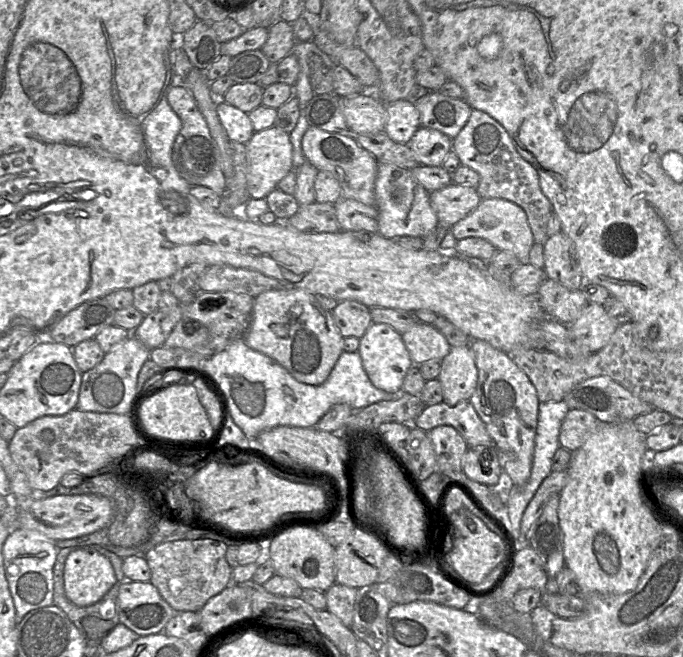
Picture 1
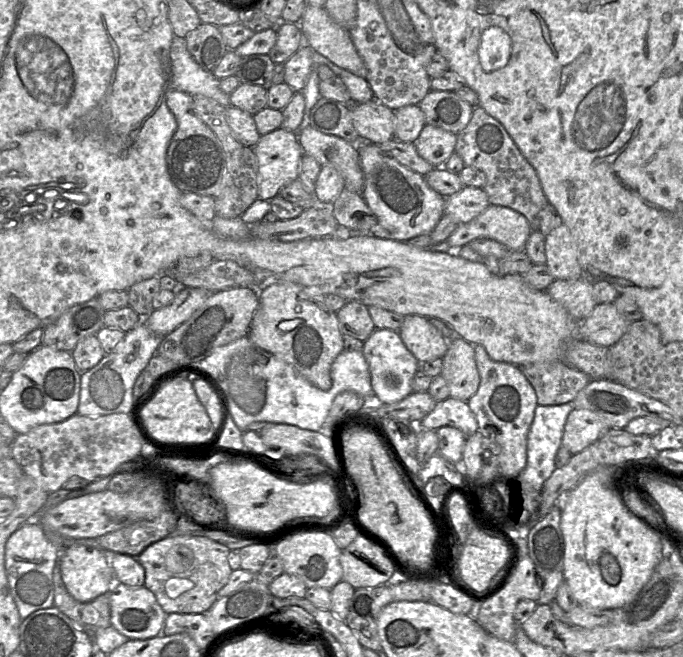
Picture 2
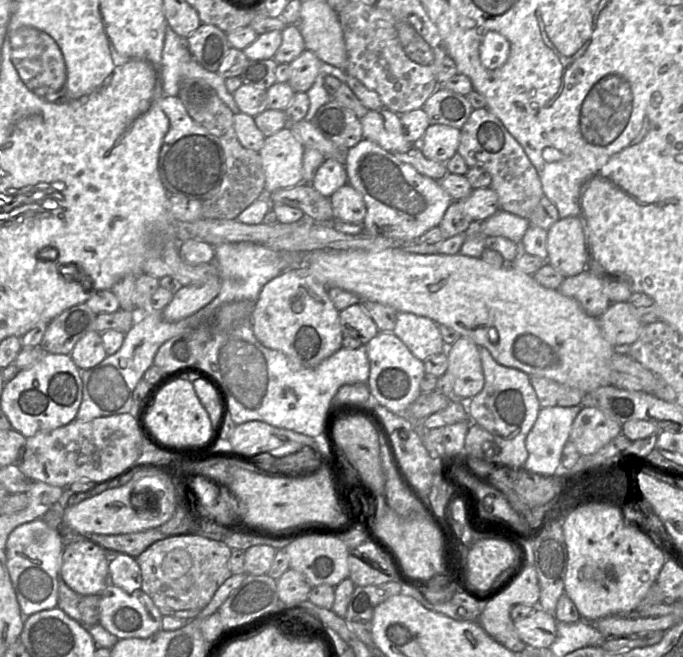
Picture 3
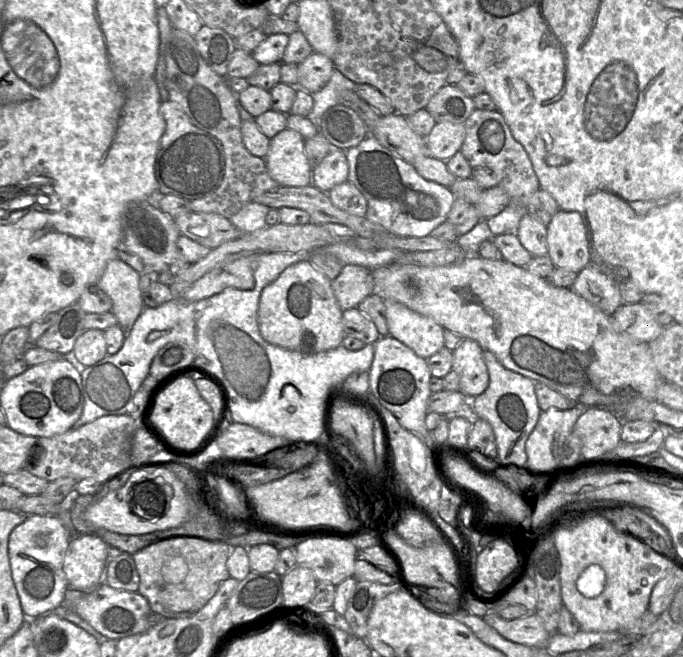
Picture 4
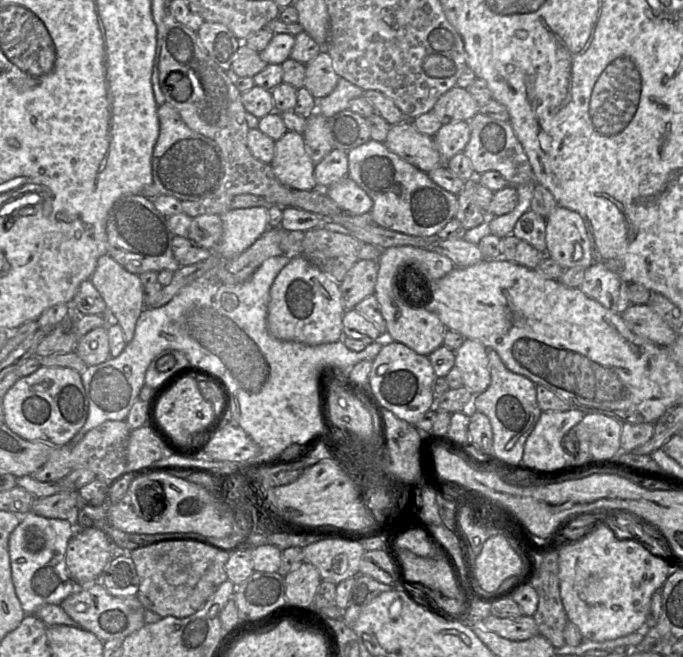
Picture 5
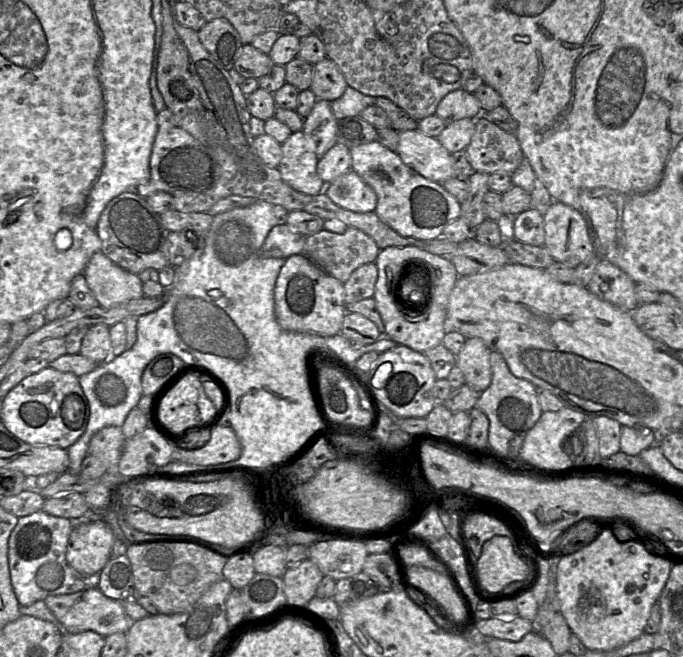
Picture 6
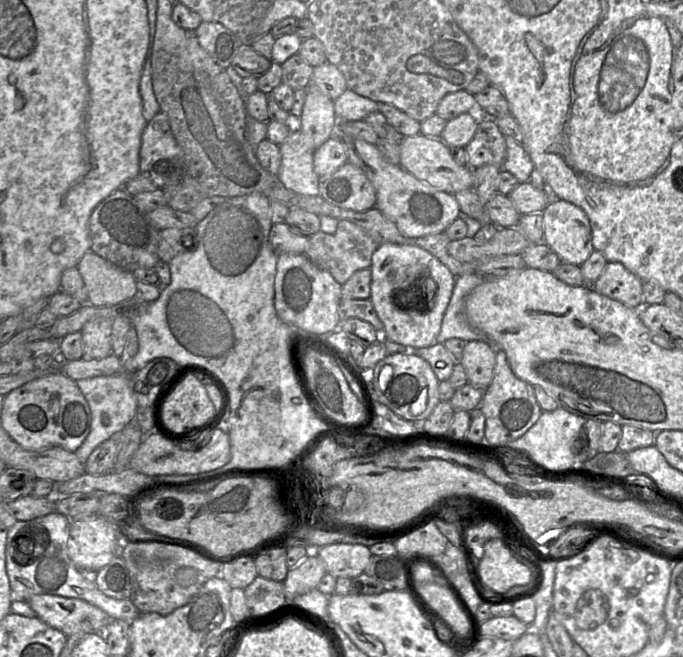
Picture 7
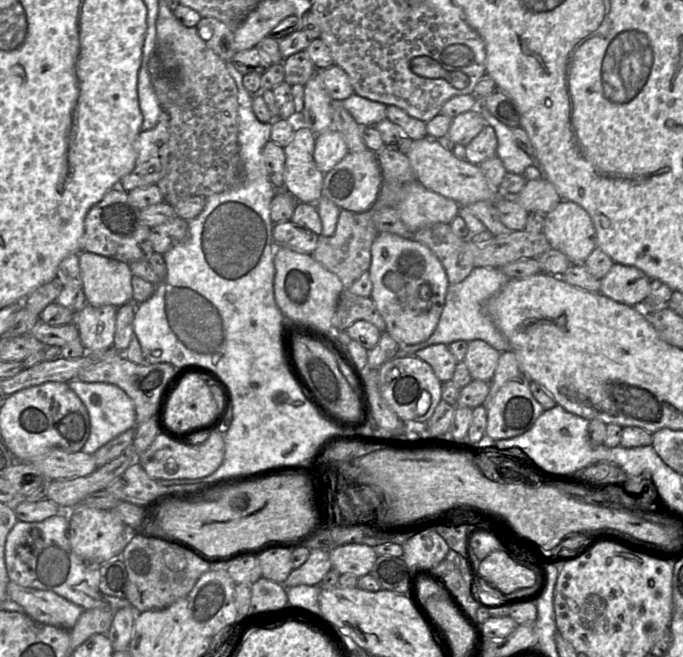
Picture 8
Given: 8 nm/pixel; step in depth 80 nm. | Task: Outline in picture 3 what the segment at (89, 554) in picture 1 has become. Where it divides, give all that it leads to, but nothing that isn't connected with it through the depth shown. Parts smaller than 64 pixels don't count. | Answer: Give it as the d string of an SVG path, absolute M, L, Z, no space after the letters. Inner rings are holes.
M87 540L66 546L60 577L74 592L88 596L102 593L109 581L109 554Z

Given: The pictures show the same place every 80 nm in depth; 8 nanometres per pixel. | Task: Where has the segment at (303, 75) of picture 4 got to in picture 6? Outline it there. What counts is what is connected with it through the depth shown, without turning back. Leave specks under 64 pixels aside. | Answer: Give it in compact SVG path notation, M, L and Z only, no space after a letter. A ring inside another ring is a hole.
M326 57L313 65L309 89L317 99L332 102L344 94L347 86L344 75L330 58Z

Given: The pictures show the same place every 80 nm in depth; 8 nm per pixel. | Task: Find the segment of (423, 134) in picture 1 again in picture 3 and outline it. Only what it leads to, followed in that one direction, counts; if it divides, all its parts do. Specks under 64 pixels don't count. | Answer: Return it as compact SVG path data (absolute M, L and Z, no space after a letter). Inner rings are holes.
M430 124L417 146L426 158L446 163L457 153L460 134L460 129L442 124Z

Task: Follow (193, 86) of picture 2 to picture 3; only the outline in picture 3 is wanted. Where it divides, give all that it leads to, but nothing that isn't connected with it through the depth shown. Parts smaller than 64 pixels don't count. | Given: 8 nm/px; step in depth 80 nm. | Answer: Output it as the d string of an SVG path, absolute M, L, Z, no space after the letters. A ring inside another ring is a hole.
M169 26L165 33L161 71L164 96L178 96L183 78L201 79L215 90L234 114L240 112L233 94L226 88L226 78L201 66L189 52L187 39L177 35Z

